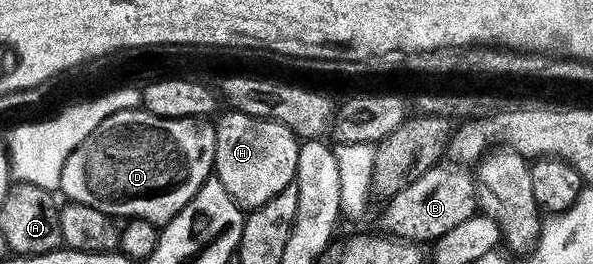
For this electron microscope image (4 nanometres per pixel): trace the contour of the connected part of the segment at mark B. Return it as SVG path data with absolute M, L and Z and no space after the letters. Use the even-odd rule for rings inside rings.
M442 163L388 202L385 209L386 234L405 241L436 243L443 235L451 235L455 227L467 223L467 219L478 216L479 186L478 178L460 163Z

